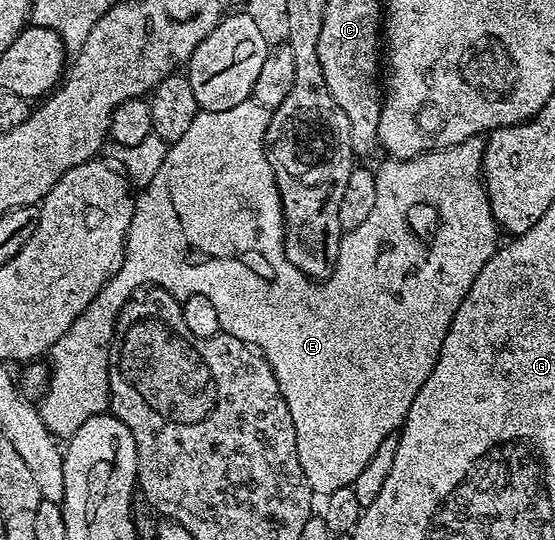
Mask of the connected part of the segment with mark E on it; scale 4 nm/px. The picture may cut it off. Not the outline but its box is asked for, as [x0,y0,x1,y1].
[37,98,501,497]

